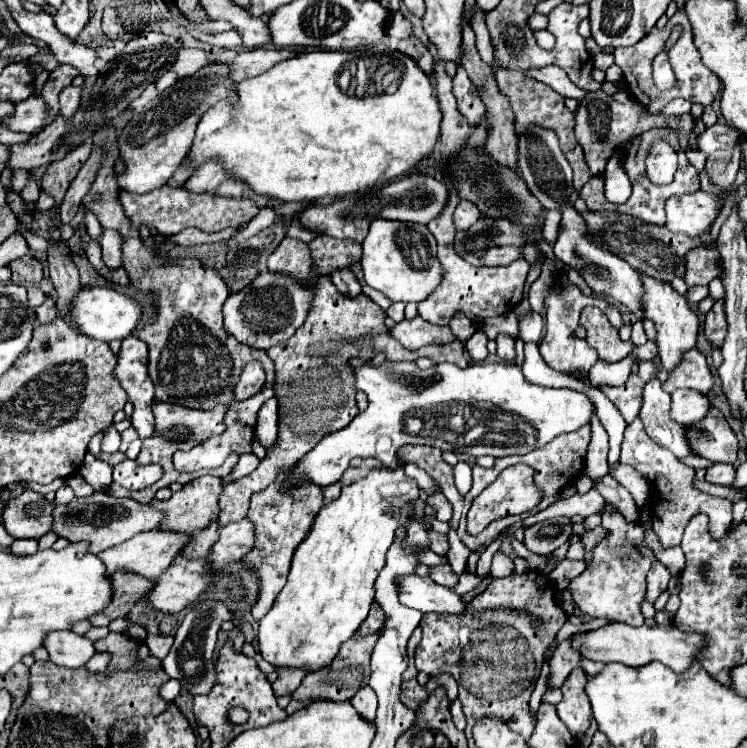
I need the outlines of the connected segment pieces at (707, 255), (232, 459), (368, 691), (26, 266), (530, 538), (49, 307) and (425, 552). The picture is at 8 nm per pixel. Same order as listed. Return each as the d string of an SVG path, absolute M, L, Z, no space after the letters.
M701 249L701 251L691 251L687 255L689 271L685 275L685 283L689 287L697 285L709 285L713 279L719 279L723 275L721 267L721 255L717 249Z
M233 453L233 455L229 455L229 459L221 465L221 467L217 467L217 469L209 469L209 471L203 471L203 473L209 473L209 475L215 475L215 477L223 477L223 475L229 475L229 471L235 467L235 463L237 463L237 453Z
M369 685L361 687L361 691L351 699L351 705L365 721L369 723L375 721L378 701L375 692Z
M25 255L25 257L15 259L9 265L9 269L13 273L11 281L17 285L31 285L31 283L39 283L43 279L43 265L33 255Z
M557 517L541 521L529 529L525 529L525 547L537 555L551 555L559 545L569 541L573 535L571 519Z
M47 299L47 301L45 301L41 307L37 307L37 309L35 309L35 315L37 315L37 321L39 321L41 325L45 325L45 323L51 323L51 321L57 317L55 303Z
M419 549L419 553L417 553L417 559L419 559L419 563L425 563L425 565L439 565L439 563L447 563L445 561L445 557L439 557L439 555L435 555L431 549Z

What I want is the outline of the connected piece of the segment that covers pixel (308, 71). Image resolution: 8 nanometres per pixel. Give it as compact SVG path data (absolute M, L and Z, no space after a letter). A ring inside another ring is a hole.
M377 45L371 49L363 49L363 51L309 51L309 53L303 53L303 55L297 55L293 59L277 63L275 67L265 71L263 75L257 75L257 77L251 77L251 79L237 83L235 89L237 89L237 97L239 97L237 101L223 99L217 105L213 105L201 117L201 121L197 123L195 141L193 141L185 161L195 161L193 169L199 169L209 159L219 159L223 165L223 171L229 177L241 179L245 185L251 187L251 191L255 191L263 197L269 197L269 199L277 199L281 203L317 201L325 195L343 197L343 195L365 191L365 189L371 189L373 185L383 185L391 179L397 179L399 175L405 175L409 169L413 169L421 159L431 155L431 151L437 143L437 137L439 137L439 129L441 129L441 109L437 103L437 97L433 95L433 85L431 85L429 75L425 75L417 67L417 63L413 63L413 59L409 59L407 55L399 55L399 51L391 51L385 45ZM343 69L345 69L345 77L349 77L345 93L337 87L337 71L343 71ZM357 77L361 77L361 91L359 91L359 85L355 89Z

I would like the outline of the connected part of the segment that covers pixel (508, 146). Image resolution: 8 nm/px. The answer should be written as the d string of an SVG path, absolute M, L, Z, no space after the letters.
M465 27L465 31L463 31L463 45L461 47L463 47L461 63L463 63L465 71L469 73L469 79L477 87L481 101L487 107L487 141L485 141L485 147L489 151L489 155L493 155L493 159L497 159L499 163L505 163L507 167L513 167L517 171L517 133L515 133L515 125L513 125L515 119L513 119L513 111L509 105L509 97L499 91L497 81L495 81L495 73L491 71L491 67L487 63L481 61L477 47L475 47L475 33L469 31L469 27Z

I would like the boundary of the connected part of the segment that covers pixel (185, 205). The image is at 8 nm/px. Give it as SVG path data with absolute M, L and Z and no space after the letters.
M161 187L157 191L145 193L145 195L133 195L127 191L121 191L121 205L125 207L125 213L133 221L135 227L141 227L141 223L147 223L149 229L157 229L163 235L177 235L179 231L187 227L197 227L205 233L223 231L227 227L243 227L257 215L257 205L249 199L217 199L215 195L193 195L185 191L183 187Z

